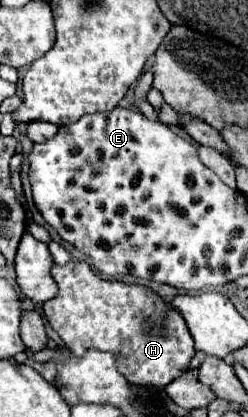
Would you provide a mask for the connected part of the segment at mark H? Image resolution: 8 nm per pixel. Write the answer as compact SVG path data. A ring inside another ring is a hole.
M72 260L66 266L52 266L50 274L58 284L58 294L42 306L44 316L50 322L50 326L58 332L58 336L64 340L66 348L72 354L84 356L84 352L88 352L88 348L112 352L112 354L120 356L120 360L116 362L116 368L130 380L130 384L136 384L136 386L164 388L172 380L176 380L184 372L188 372L190 360L196 354L194 340L192 340L180 312L176 312L158 294L154 294L152 290L142 288L142 286L128 286L118 280L114 280L114 282L104 280L98 274L94 274L86 262L76 262L76 260Z

